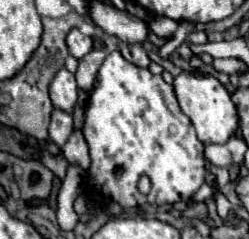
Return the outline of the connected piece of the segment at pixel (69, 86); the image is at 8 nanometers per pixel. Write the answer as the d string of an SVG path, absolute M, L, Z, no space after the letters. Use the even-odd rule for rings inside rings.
M60 69L50 83L50 99L54 107L62 111L72 111L78 99L78 85L74 75L68 69Z

